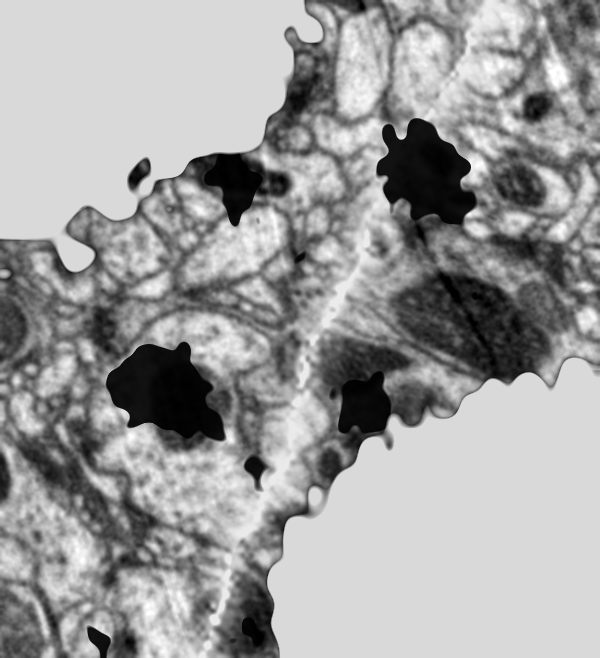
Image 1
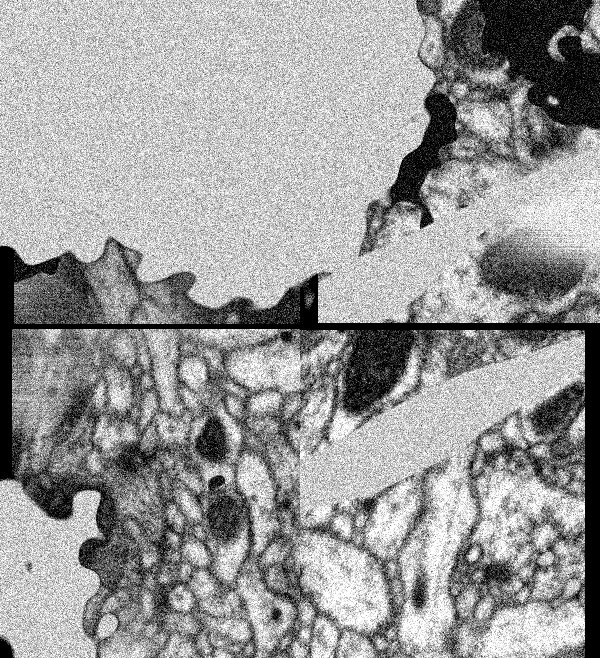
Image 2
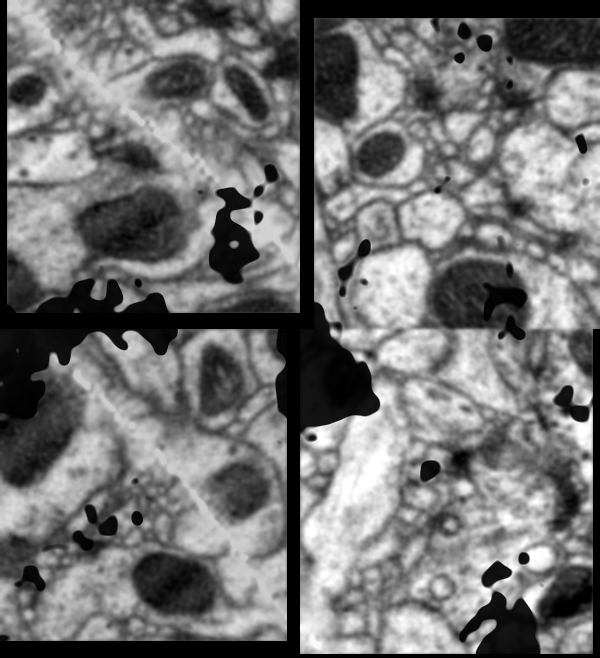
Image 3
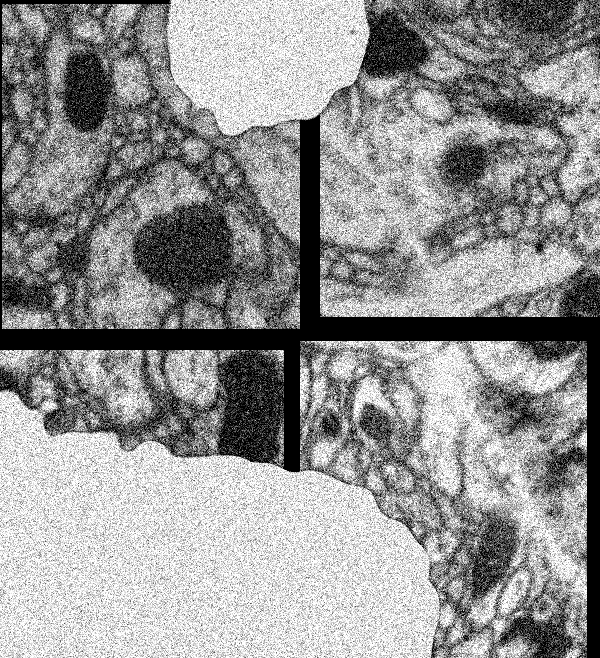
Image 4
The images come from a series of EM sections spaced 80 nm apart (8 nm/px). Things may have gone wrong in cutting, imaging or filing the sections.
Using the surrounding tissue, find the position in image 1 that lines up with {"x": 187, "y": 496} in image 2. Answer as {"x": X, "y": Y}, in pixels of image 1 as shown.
{"x": 493, "y": 215}

